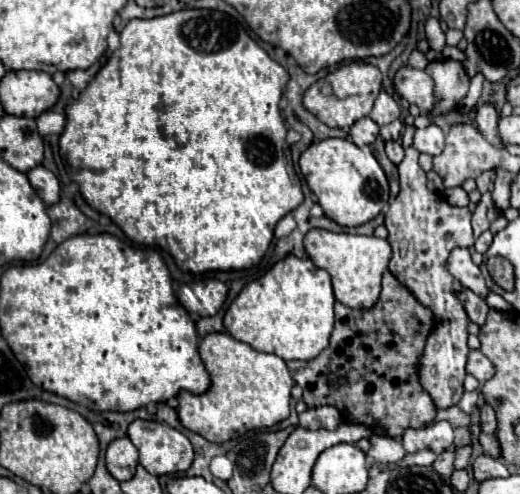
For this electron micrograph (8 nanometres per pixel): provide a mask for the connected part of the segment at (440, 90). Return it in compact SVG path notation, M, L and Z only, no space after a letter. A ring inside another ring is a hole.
M442 60L442 62L430 62L426 72L432 76L434 86L436 86L434 92L440 98L432 114L452 112L468 92L470 78L464 66L454 60Z

